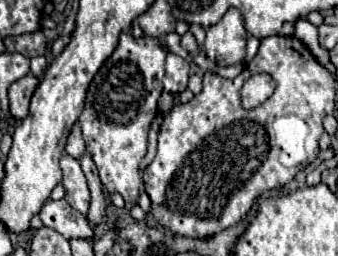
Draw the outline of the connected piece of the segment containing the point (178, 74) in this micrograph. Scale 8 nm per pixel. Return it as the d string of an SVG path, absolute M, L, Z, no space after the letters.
M168 53L166 57L166 77L164 77L164 91L168 93L180 93L186 89L188 83L188 61Z

